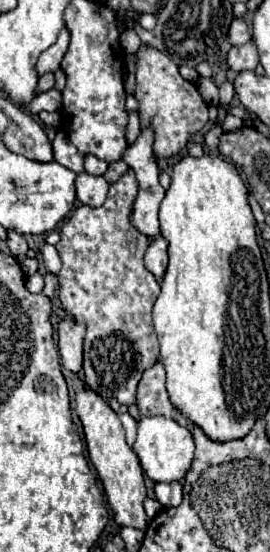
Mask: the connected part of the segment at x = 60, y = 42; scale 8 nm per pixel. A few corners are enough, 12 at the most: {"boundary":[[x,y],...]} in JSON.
{"boundary":[[59,33],[57,43],[39,55],[37,77],[59,69],[69,35]]}

